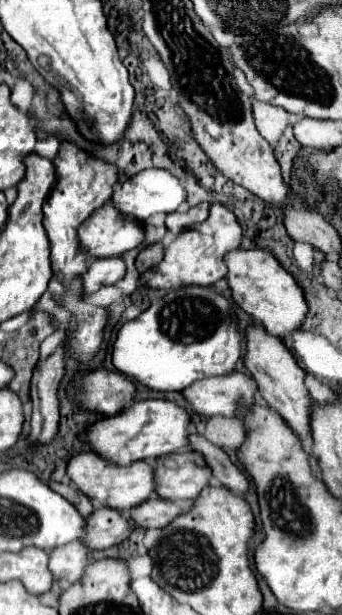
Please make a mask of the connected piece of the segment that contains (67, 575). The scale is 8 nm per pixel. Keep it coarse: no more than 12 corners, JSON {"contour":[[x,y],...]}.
{"contour":[[69,542],[49,552],[55,580],[77,582],[89,564],[89,550]]}

